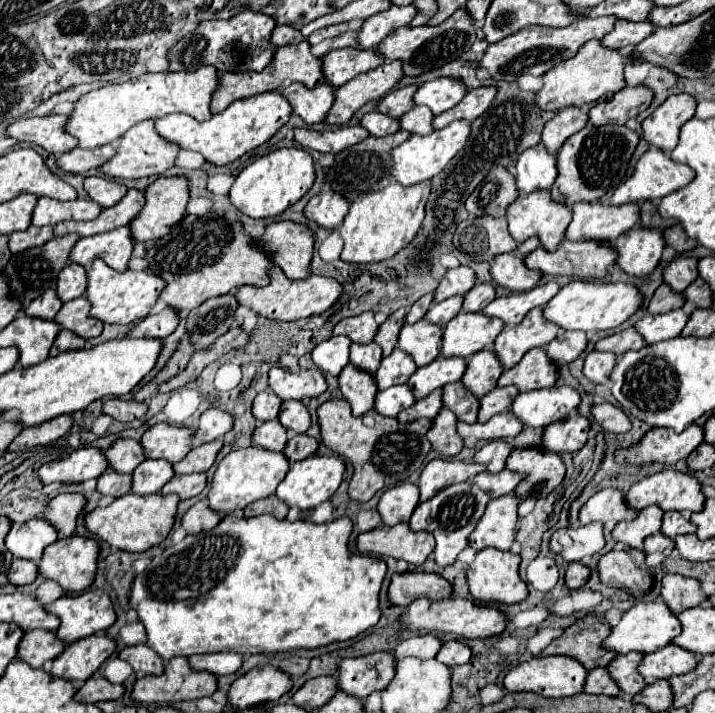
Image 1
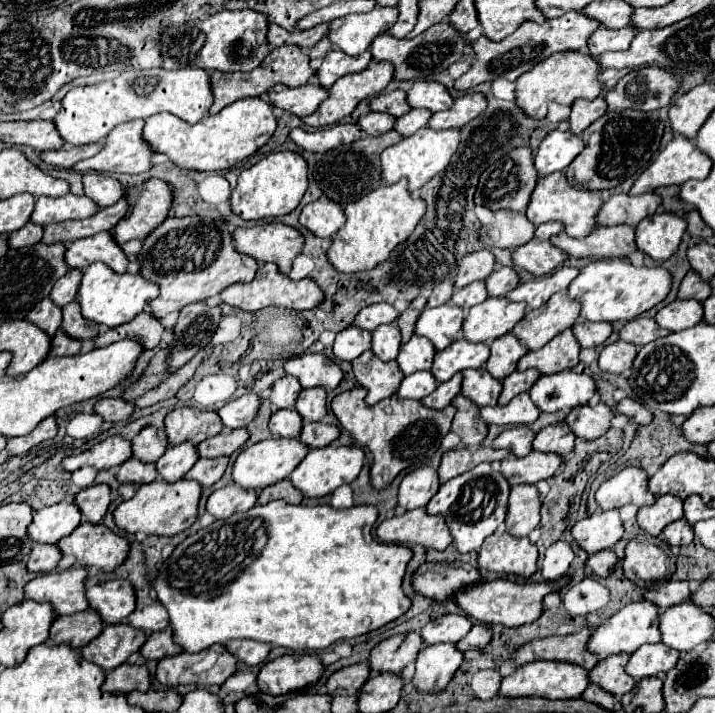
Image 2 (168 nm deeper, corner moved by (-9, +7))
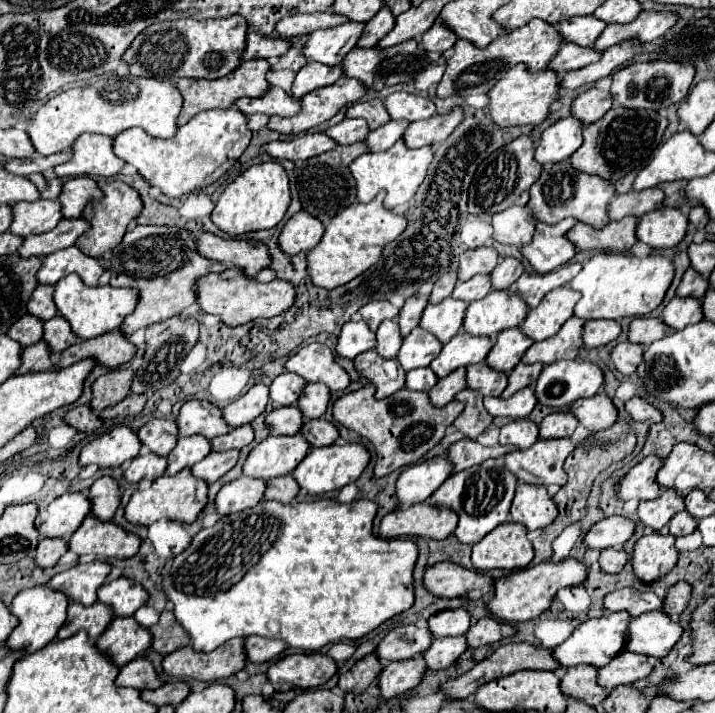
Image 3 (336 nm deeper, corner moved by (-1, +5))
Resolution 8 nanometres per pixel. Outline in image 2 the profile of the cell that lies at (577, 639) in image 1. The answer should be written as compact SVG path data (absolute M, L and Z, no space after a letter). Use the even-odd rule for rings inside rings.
M584 627L582 631L570 633L570 635L552 635L546 639L534 639L534 641L522 645L518 649L518 653L514 655L514 659L518 665L538 661L538 659L568 661L568 663L582 665L584 669L590 671L598 663L598 655L594 655L586 649L586 643L590 641L590 631L594 631L594 629Z

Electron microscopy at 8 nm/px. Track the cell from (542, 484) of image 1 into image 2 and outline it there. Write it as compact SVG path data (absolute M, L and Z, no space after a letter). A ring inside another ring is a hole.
M558 423L538 433L532 441L532 449L538 449L540 453L558 453L564 459L574 449L574 439L574 433L564 423Z

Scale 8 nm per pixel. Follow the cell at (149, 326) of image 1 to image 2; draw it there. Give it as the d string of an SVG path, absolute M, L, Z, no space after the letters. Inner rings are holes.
M150 311L140 313L130 323L120 325L118 329L106 329L98 335L96 347L106 347L110 343L122 341L122 339L134 339L144 345L144 349L154 349L160 343L160 337L166 329L162 327L160 319L156 319Z

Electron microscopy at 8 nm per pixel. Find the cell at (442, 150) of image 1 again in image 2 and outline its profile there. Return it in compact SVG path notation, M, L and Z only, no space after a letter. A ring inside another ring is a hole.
M424 127L416 131L410 137L404 137L398 145L392 145L390 149L382 151L382 177L386 183L396 183L400 177L408 177L408 187L410 191L418 191L424 183L428 183L436 173L440 173L448 163L450 157L458 149L460 141L460 129L444 129L444 131L434 131L430 127Z

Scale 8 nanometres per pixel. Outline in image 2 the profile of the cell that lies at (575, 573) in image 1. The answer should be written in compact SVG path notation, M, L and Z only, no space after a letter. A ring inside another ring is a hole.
M604 549L604 551L590 555L586 561L586 567L590 567L596 577L608 577L610 569L614 567L616 561L618 561L618 557L610 549Z

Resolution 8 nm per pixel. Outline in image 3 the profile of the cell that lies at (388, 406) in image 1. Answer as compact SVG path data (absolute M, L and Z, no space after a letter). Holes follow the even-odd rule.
M420 367L406 373L406 389L410 391L430 391L438 383L438 377L430 367Z

